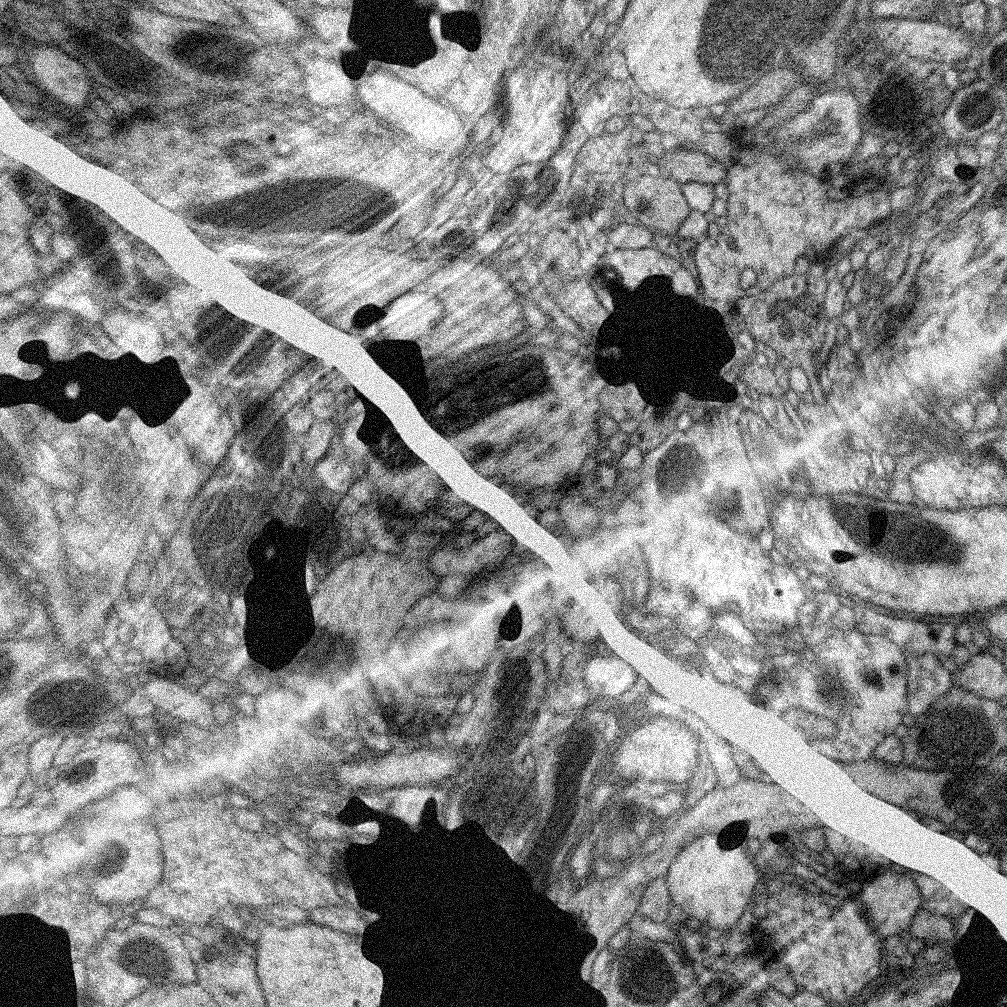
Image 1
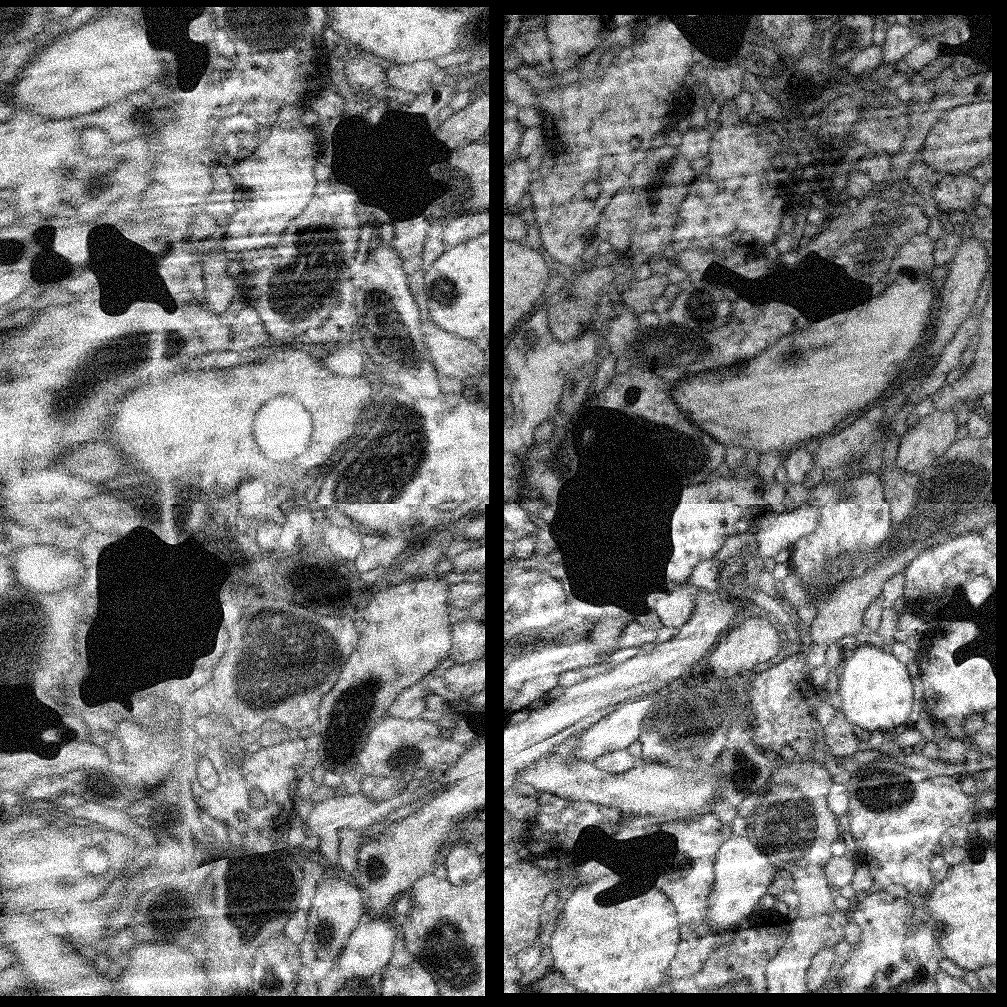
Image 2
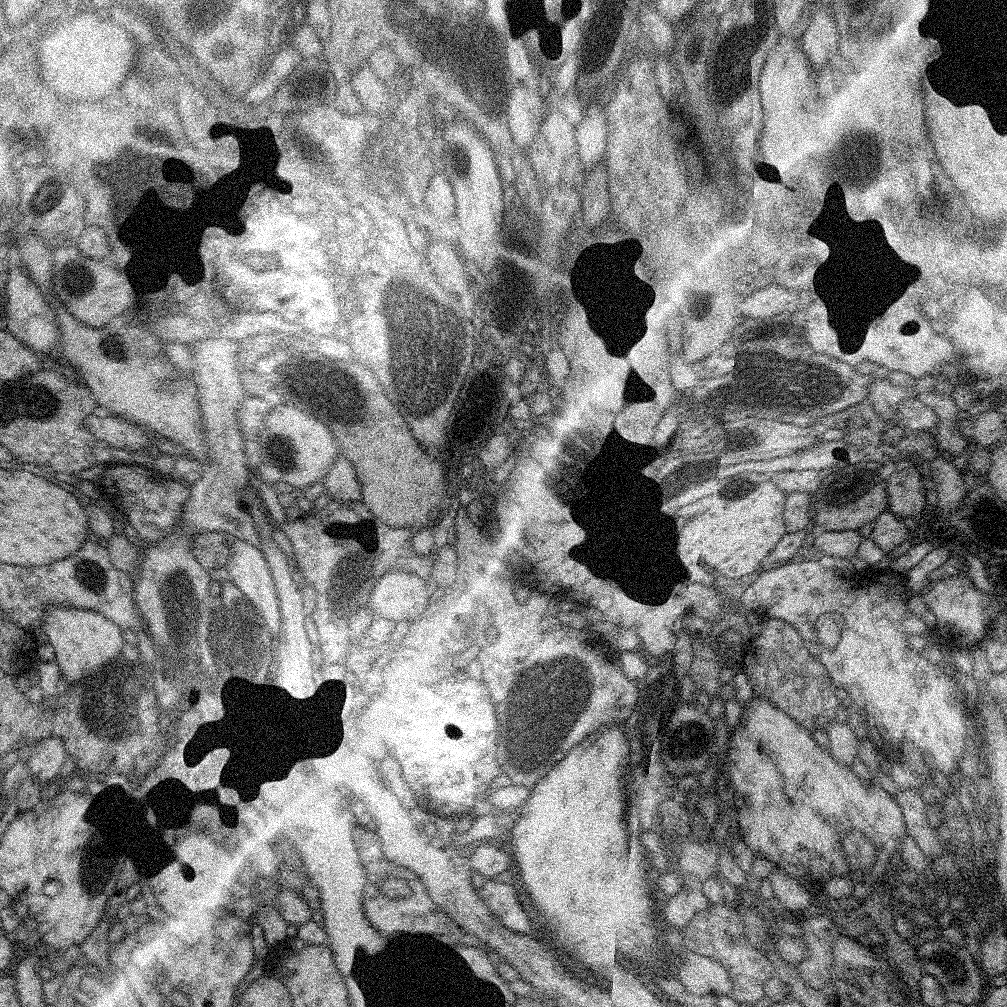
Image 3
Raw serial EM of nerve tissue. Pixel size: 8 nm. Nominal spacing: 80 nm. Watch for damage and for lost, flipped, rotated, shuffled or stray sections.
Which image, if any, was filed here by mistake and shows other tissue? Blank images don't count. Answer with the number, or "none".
none

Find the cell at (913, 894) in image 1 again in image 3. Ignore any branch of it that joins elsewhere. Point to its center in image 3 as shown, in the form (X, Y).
(266, 1006)

